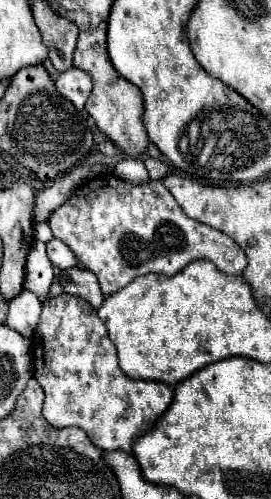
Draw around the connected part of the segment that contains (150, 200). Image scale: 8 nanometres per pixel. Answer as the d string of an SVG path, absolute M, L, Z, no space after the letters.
M108 175L88 181L75 192L50 215L48 225L54 237L72 249L78 267L98 277L106 297L126 287L138 275L174 275L194 259L210 259L226 275L240 275L246 267L244 249L222 231L190 219L162 181L134 185Z

